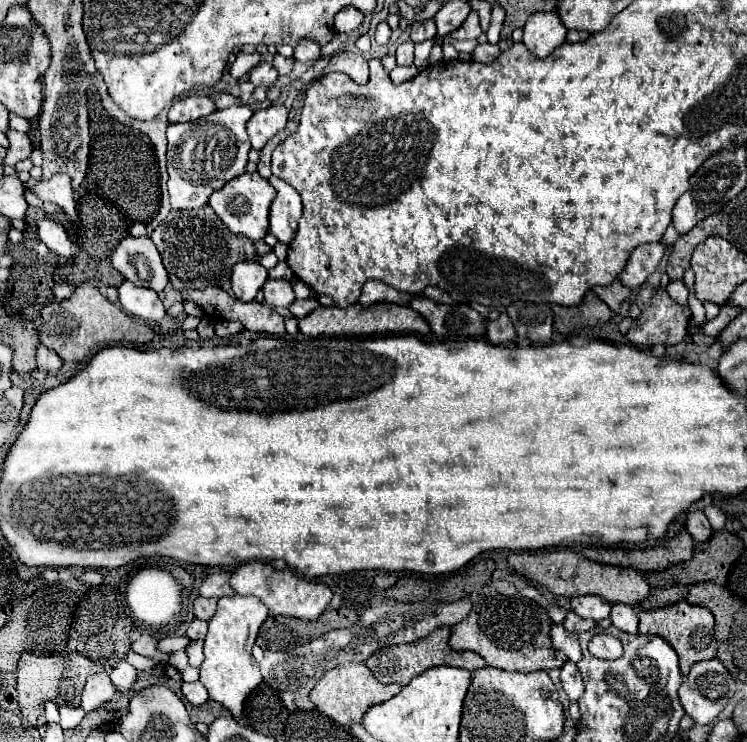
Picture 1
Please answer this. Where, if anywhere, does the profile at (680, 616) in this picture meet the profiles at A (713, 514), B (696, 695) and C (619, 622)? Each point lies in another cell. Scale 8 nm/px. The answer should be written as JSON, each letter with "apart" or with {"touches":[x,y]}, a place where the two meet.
{"A":"apart","B":{"touches":[697,663]},"C":{"touches":[637,621]}}

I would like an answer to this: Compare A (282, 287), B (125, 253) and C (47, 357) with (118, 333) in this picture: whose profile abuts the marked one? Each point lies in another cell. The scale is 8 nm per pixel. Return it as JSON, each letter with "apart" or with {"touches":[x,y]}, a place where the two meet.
{"A":"apart","B":"apart","C":{"touches":[52,350]}}

